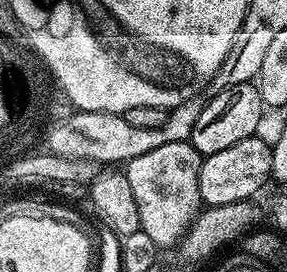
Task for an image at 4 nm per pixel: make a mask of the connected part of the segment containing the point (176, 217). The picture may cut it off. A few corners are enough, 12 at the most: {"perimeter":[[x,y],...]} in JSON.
{"perimeter":[[192,141],[124,167],[141,230],[174,247],[202,209]]}

